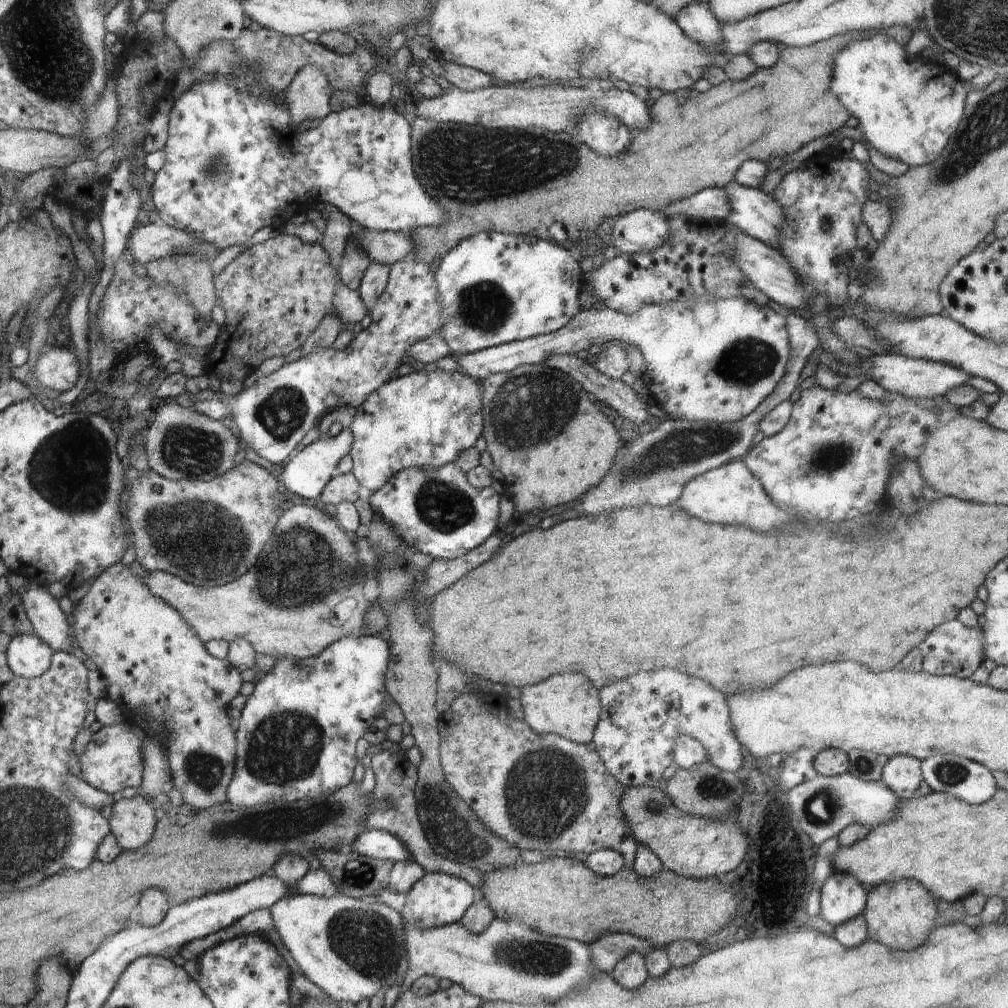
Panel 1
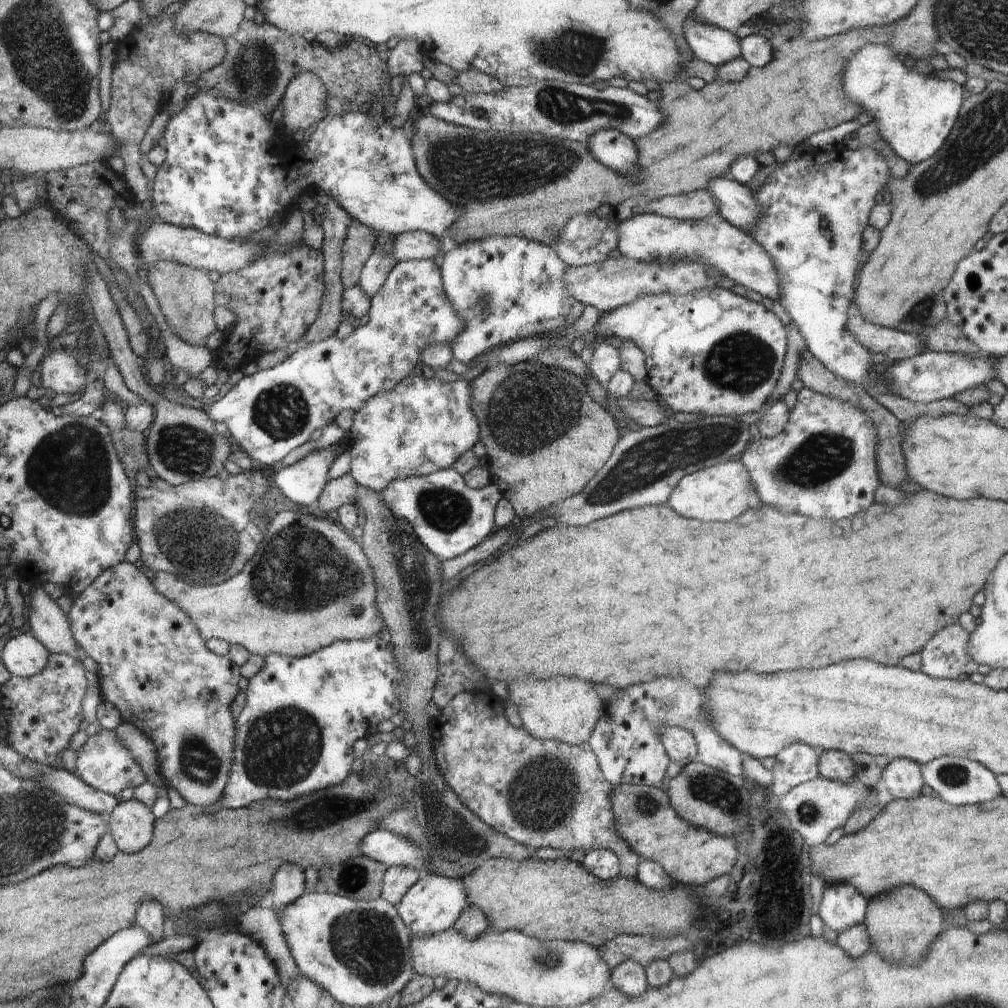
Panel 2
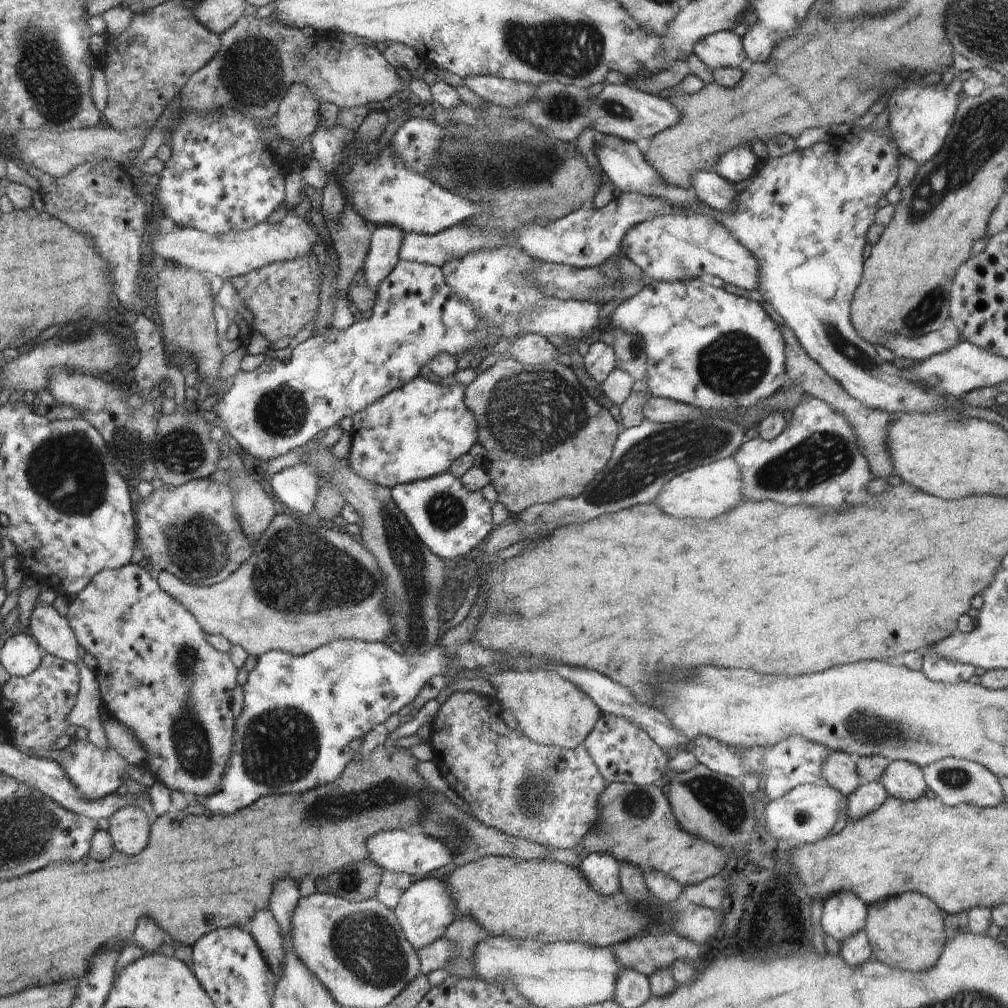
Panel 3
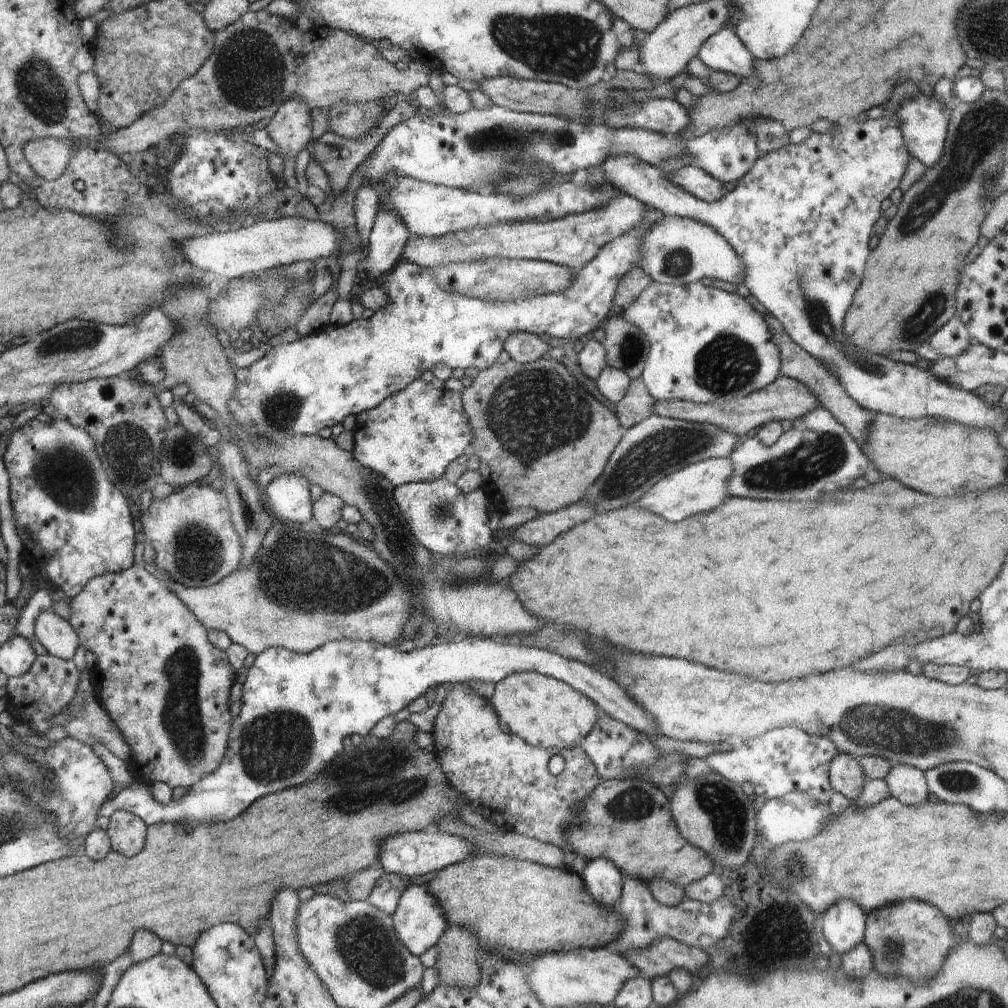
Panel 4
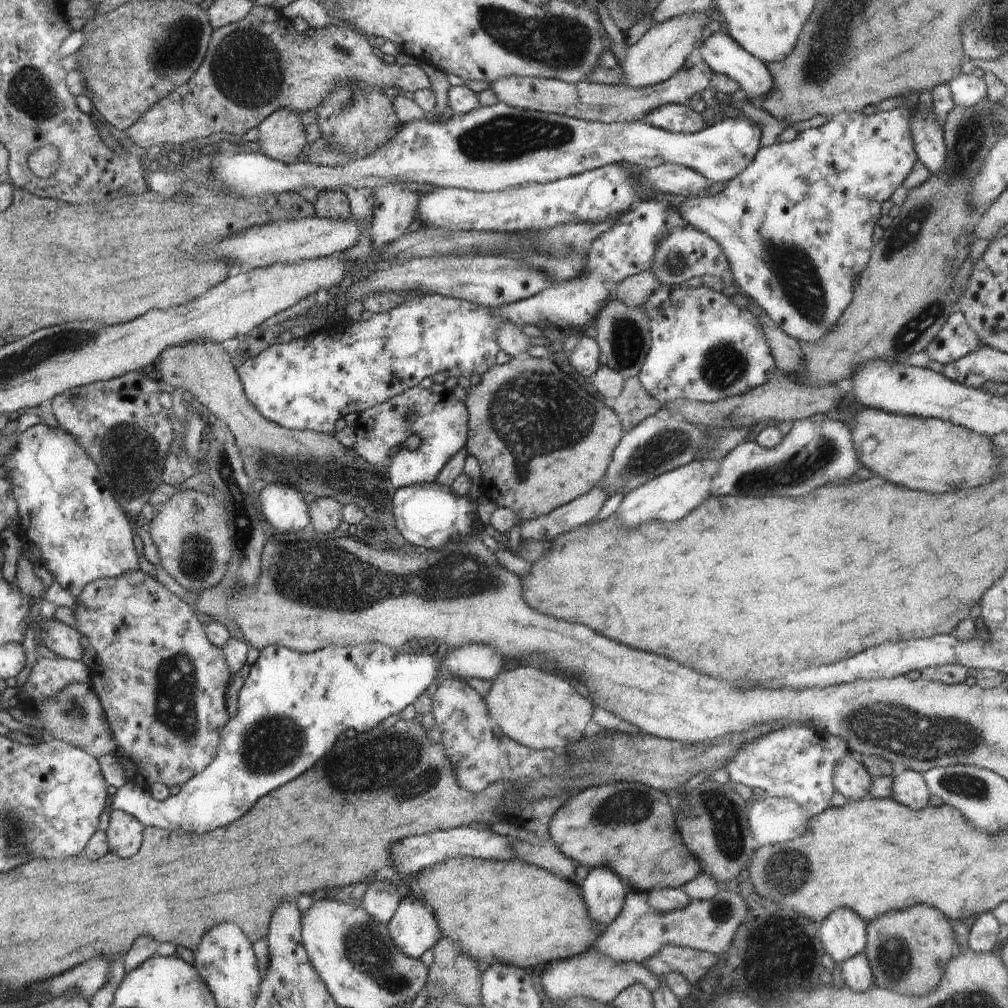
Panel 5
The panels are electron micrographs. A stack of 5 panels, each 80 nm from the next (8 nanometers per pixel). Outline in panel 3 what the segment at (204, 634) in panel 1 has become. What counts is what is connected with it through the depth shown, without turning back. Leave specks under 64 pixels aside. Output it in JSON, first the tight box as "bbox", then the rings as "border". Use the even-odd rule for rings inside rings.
{"bbox":[154,514,394,657],"border":[[[290,514],[276,515],[272,519],[270,526],[266,529],[266,532],[262,532],[262,536],[260,536],[258,544],[254,546],[254,552],[248,562],[242,563],[237,571],[234,571],[228,579],[224,579],[220,583],[199,587],[198,585],[186,584],[186,581],[181,581],[168,571],[159,571],[154,575],[162,590],[185,605],[185,607],[197,617],[197,620],[202,624],[202,628],[204,628],[206,632],[209,632],[210,635],[222,635],[225,639],[228,639],[231,645],[242,647],[249,655],[252,654],[252,656],[259,657],[272,649],[294,653],[295,655],[306,655],[318,647],[325,646],[330,640],[333,641],[334,639],[360,639],[361,641],[371,643],[383,642],[384,638],[394,632],[394,626],[392,626],[393,613],[389,610],[389,605],[385,604],[387,595],[385,594],[384,572],[382,572],[382,568],[378,566],[376,558],[372,556],[372,552],[365,546],[362,546],[360,542],[354,542],[352,535],[346,534],[346,531],[340,532],[340,530],[334,530],[332,526],[310,526],[310,524],[302,522],[300,518],[298,520],[292,518]]]}

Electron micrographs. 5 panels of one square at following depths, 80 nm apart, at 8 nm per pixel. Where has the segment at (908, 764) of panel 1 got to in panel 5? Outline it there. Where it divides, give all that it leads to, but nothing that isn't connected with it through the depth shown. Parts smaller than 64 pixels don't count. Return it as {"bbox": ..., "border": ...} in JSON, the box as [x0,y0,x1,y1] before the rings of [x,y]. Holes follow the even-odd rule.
{"bbox":[892,769,931,810],"border":[[[901,769],[892,781],[892,796],[896,802],[920,810],[928,805],[931,792],[921,773],[912,769]]]}

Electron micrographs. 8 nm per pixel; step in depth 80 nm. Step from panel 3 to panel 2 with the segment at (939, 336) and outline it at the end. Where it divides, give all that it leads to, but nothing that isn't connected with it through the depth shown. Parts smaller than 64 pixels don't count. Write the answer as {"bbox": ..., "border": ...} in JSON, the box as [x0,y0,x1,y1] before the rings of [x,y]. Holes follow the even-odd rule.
{"bbox":[847,312,926,360],"border":[[[852,312],[847,320],[847,329],[858,342],[870,352],[884,354],[886,359],[898,360],[911,357],[926,350],[919,336],[901,330],[881,327],[866,320],[860,313]]]}

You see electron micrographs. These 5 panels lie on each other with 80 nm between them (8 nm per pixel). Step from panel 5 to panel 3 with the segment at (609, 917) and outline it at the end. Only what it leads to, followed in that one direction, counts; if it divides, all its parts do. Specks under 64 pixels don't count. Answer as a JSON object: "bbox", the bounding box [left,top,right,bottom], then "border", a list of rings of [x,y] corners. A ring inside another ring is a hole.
{"bbox":[579,852,621,896],"border":[[[595,852],[584,854],[579,866],[589,879],[589,884],[593,889],[600,894],[608,896],[621,888],[619,863],[619,860],[610,853]]]}

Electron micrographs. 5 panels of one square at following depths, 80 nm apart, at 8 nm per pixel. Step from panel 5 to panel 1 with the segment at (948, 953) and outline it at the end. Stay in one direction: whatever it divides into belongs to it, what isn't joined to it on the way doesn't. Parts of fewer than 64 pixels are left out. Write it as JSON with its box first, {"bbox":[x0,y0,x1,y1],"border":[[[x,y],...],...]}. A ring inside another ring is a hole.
{"bbox":[863,881,943,950],"border":[[[892,881],[890,884],[882,883],[867,889],[863,918],[867,924],[868,938],[888,948],[914,950],[926,940],[930,930],[938,925],[943,917],[936,908],[934,898],[922,883]]]}

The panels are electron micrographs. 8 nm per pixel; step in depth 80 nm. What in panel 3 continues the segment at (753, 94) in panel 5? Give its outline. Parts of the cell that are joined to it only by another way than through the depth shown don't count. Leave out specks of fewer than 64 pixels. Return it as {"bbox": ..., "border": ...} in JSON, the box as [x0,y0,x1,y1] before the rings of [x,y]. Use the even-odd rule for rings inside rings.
{"bbox":[693,31,748,67],"border":[[[716,31],[693,44],[693,53],[706,66],[743,67],[748,64],[741,37],[733,31]]]}

